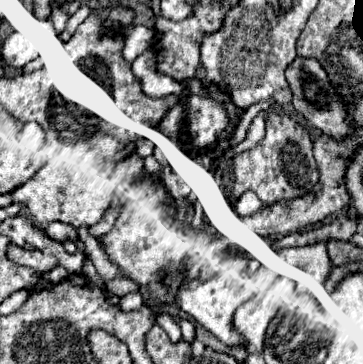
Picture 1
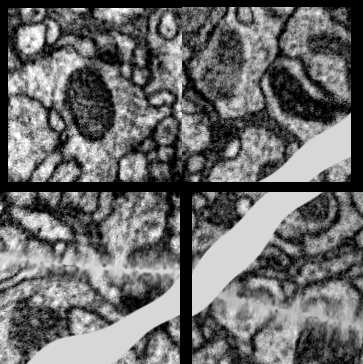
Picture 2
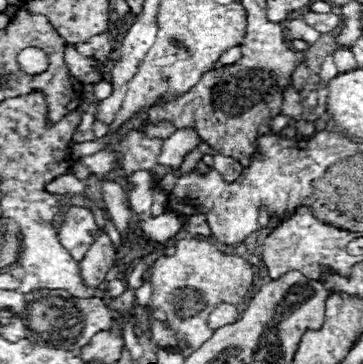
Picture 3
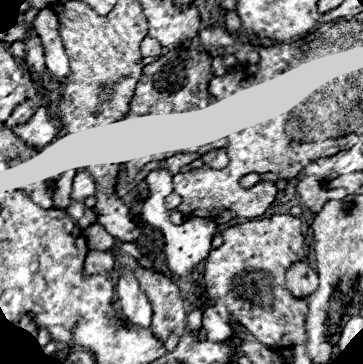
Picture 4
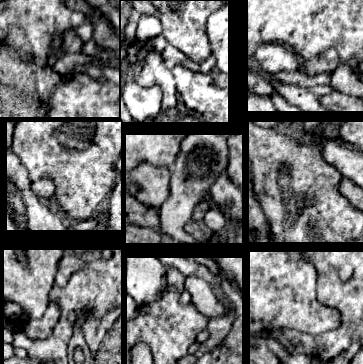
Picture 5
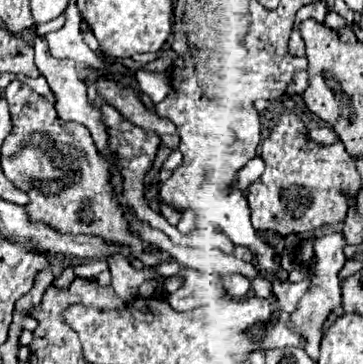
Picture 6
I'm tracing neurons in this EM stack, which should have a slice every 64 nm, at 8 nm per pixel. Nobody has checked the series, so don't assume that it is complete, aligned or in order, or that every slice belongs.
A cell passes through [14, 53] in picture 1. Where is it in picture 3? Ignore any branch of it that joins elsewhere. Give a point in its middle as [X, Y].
[297, 29]

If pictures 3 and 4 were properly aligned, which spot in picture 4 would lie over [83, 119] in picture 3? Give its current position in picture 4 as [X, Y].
[67, 196]

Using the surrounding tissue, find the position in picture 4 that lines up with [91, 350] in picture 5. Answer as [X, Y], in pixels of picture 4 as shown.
[362, 135]

